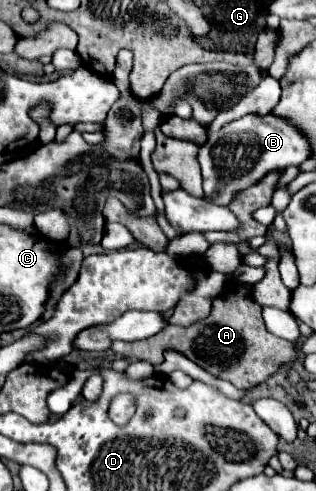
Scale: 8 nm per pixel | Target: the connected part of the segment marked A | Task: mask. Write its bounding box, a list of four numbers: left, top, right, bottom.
[112,285,296,389]

